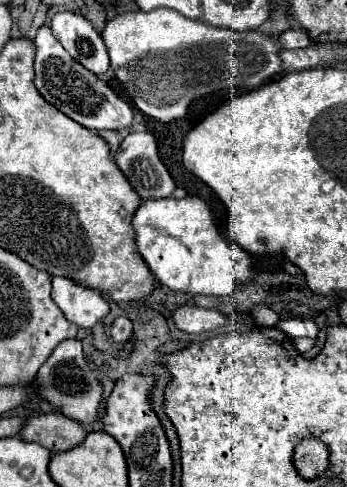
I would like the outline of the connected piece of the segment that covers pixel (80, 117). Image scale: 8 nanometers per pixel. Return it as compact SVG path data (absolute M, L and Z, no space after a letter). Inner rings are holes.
M41 25L35 35L35 45L37 45L37 57L35 57L35 87L37 91L55 105L63 115L71 117L79 125L91 129L91 131L101 131L101 129L123 129L129 127L133 121L133 109L129 103L119 99L107 83L103 83L97 75L87 71L83 65L79 65L67 51L61 47L61 43L55 39L51 33L49 25Z

